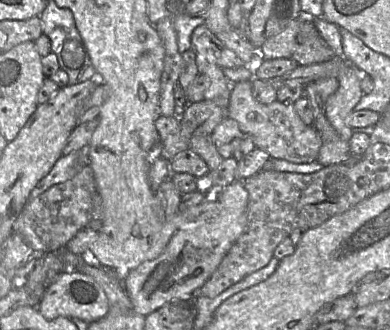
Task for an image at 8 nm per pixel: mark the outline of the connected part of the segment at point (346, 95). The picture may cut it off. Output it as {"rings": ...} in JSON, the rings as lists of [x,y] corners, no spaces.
{"rings":[[[344,58],[337,77],[338,89],[324,103],[324,114],[339,136],[348,142],[354,130],[345,124],[345,118],[354,111],[363,92],[360,87],[361,73]]]}

